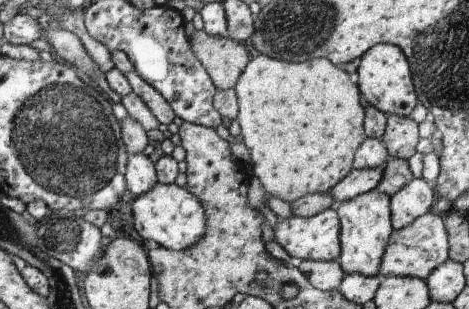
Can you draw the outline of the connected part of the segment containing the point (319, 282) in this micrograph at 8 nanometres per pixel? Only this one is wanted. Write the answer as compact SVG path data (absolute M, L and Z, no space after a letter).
M338 260L331 261L296 261L296 269L305 275L306 280L320 291L339 289L345 273Z

